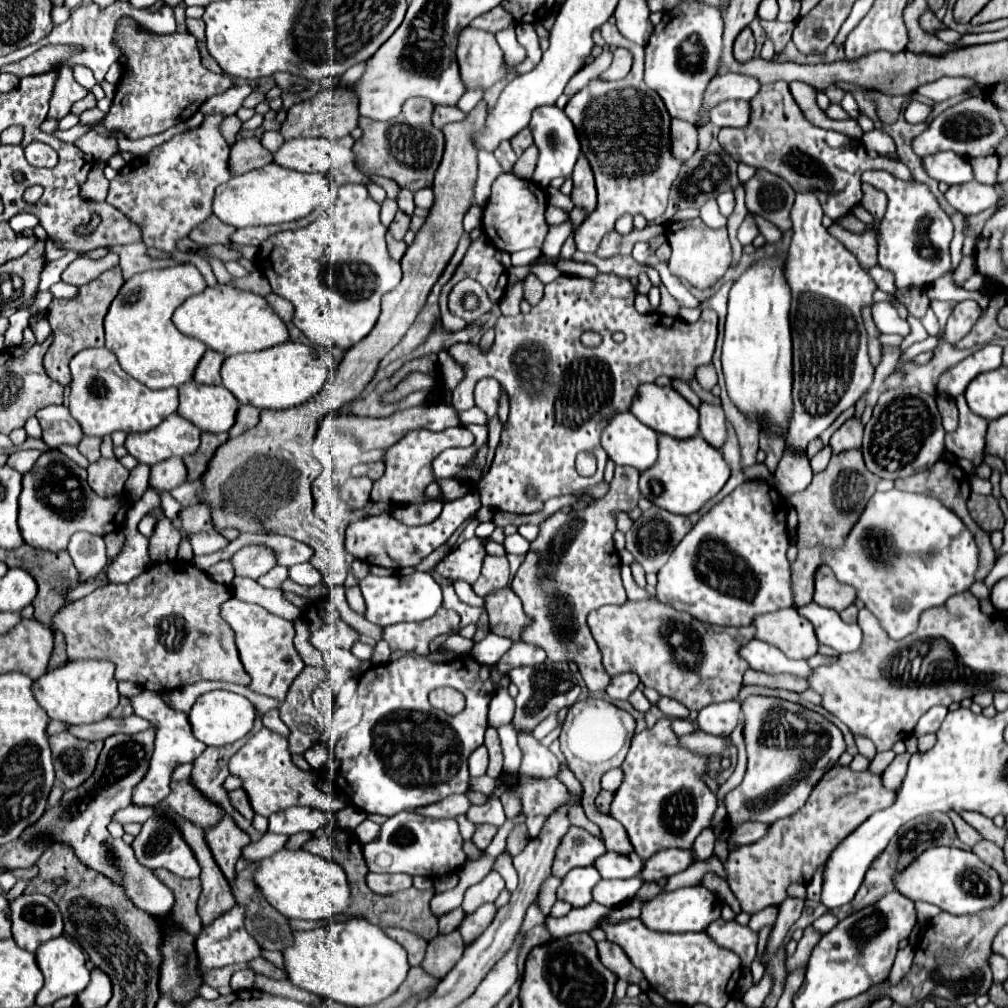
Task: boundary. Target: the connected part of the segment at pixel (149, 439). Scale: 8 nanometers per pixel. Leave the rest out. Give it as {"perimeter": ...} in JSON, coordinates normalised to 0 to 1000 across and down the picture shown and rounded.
{"perimeter":[[[167,413],[157,425],[143,431],[127,431],[123,444],[137,458],[153,462],[171,452],[185,452],[194,448],[198,440],[198,427],[181,413]]]}

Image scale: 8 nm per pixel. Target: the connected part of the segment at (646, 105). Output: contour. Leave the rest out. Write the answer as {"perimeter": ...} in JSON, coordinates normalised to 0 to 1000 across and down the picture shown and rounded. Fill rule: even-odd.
{"perimeter":[[[605,22],[597,24],[595,32],[601,44],[623,48],[629,54],[629,65],[625,73],[613,81],[585,81],[571,91],[560,107],[573,129],[577,153],[587,165],[593,187],[591,208],[569,230],[571,244],[577,250],[591,250],[595,238],[601,230],[609,228],[609,220],[621,210],[639,212],[641,218],[655,216],[663,202],[665,185],[677,167],[677,161],[665,153],[665,115],[659,101],[637,79],[639,48],[619,40]]]}

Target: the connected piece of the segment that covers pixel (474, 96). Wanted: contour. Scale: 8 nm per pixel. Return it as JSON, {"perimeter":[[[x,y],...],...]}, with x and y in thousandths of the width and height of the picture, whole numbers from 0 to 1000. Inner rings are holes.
{"perimeter":[[[476,86],[471,87],[469,89],[464,89],[458,97],[456,97],[456,101],[452,103],[454,107],[458,107],[462,113],[479,98],[480,89]]]}

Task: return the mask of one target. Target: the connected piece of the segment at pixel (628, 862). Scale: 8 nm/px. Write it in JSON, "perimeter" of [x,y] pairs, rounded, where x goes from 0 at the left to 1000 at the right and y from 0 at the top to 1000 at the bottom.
{"perimeter":[[[601,845],[593,853],[589,853],[589,861],[593,861],[593,867],[597,871],[629,871],[635,869],[639,855],[633,851],[631,845],[627,847],[611,847]]]}

